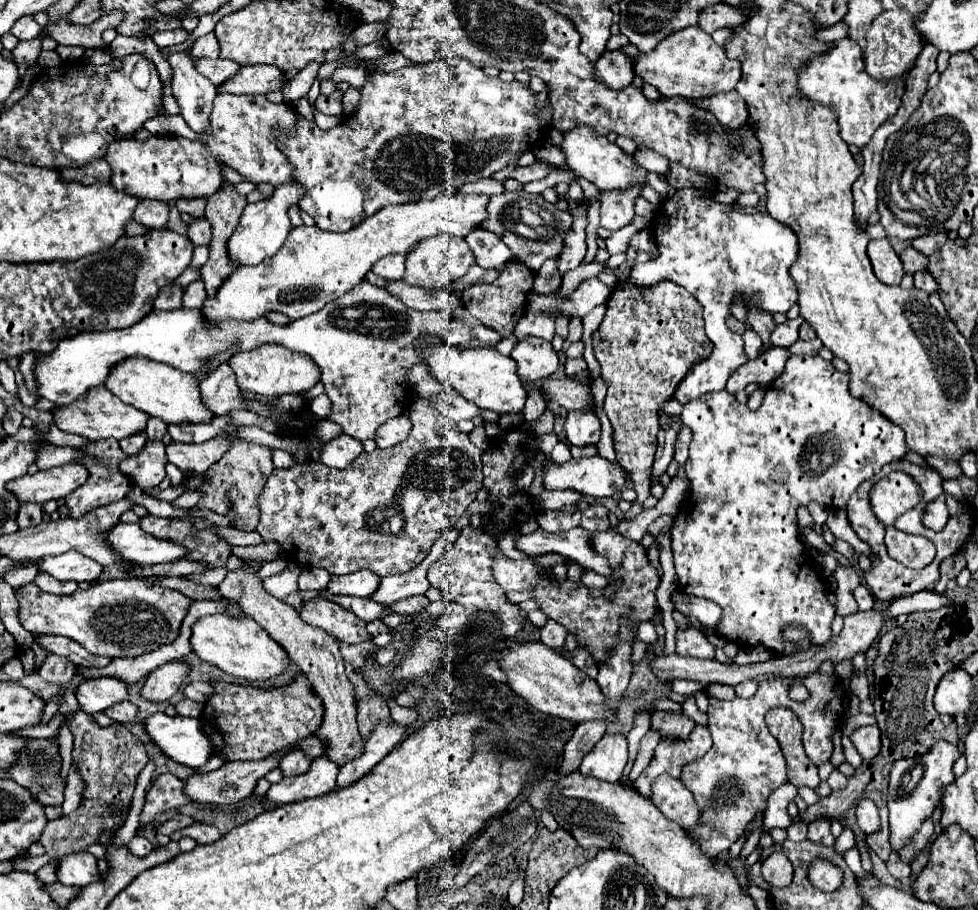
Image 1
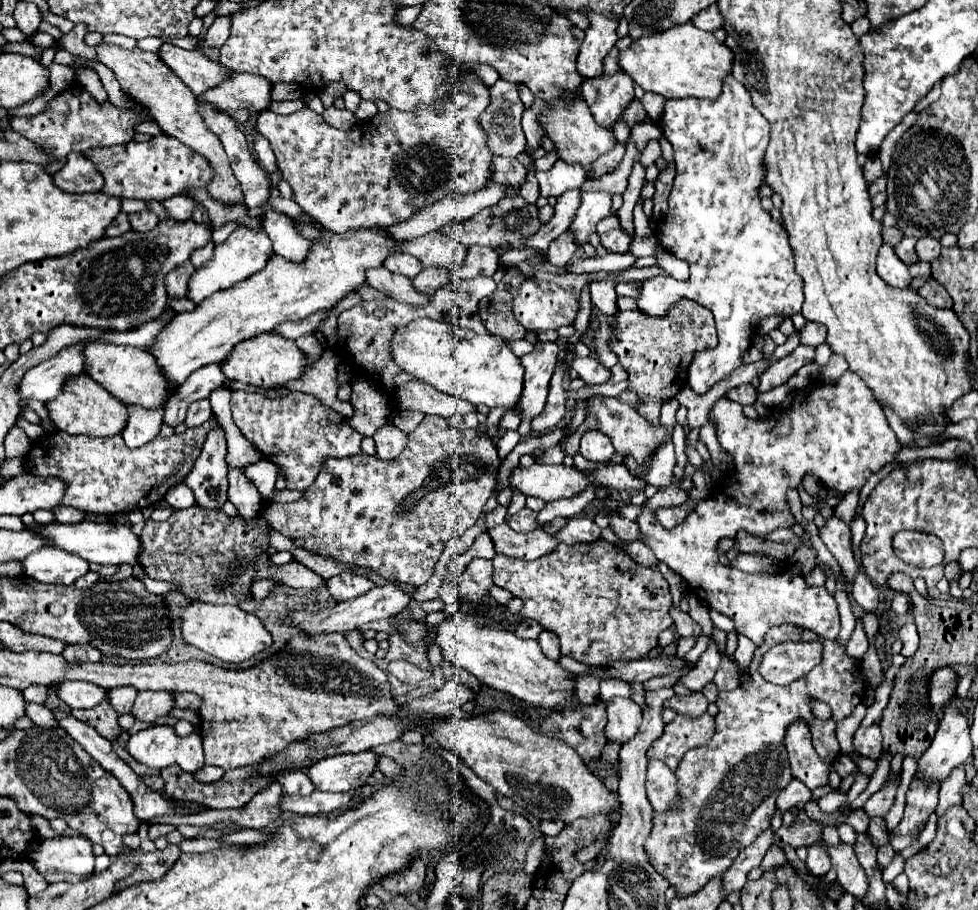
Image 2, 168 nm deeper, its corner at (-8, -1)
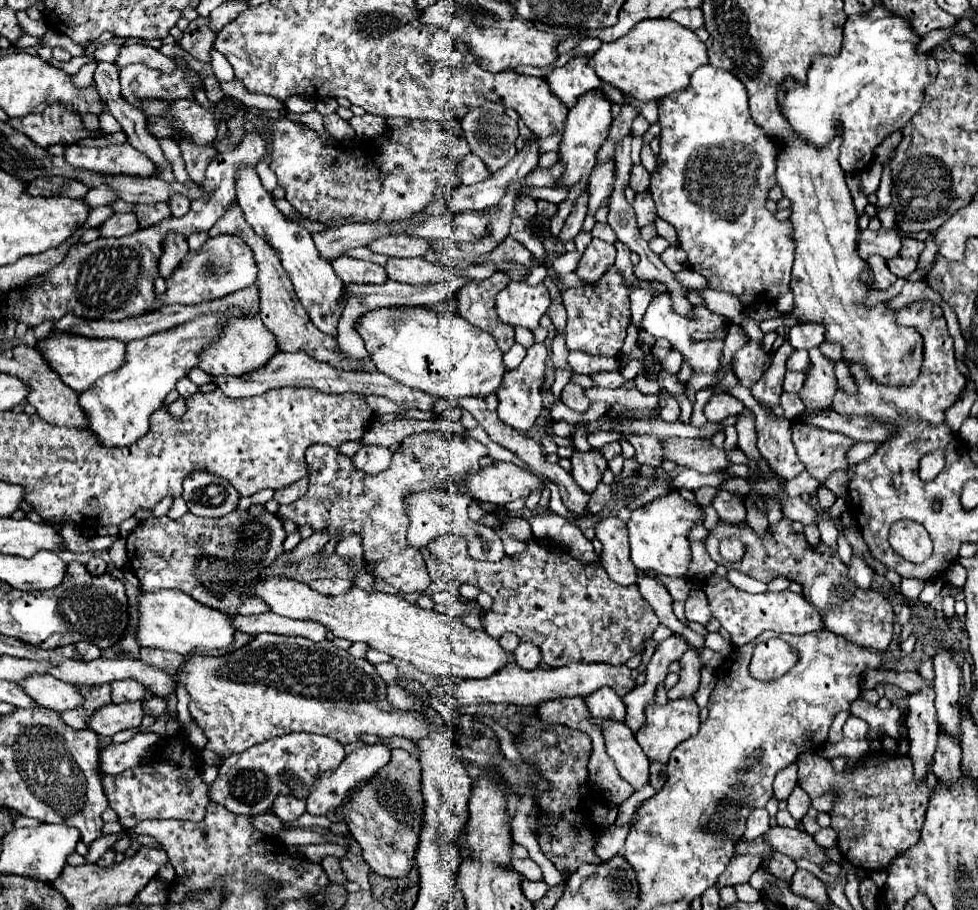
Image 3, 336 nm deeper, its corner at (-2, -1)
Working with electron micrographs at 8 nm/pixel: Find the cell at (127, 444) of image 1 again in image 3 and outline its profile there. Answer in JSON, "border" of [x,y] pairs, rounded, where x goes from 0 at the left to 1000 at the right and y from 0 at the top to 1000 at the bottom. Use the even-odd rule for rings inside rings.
{"border":[[[234,341],[232,345],[201,347],[195,354],[148,369],[130,378],[128,400],[116,411],[101,415],[91,429],[81,433],[81,446],[89,457],[89,473],[105,486],[105,490],[132,490],[152,473],[152,459],[158,451],[167,446],[169,435],[179,429],[179,420],[203,400],[203,387],[224,369],[226,358],[232,349],[246,347],[244,341]]]}

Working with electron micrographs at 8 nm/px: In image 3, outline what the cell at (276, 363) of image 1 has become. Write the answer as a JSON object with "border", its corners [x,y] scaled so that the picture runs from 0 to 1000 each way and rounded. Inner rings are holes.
{"border":[[[244,347],[244,349],[234,349],[226,363],[226,371],[220,371],[218,378],[214,378],[206,387],[206,398],[203,404],[212,411],[218,413],[244,413],[244,411],[255,411],[263,404],[267,404],[275,393],[283,389],[283,374],[279,371],[279,365],[275,365],[265,347]]]}

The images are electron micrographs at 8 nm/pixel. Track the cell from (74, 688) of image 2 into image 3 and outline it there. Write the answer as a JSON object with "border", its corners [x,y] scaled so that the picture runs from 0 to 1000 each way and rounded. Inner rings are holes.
{"border":[[[32,741],[26,749],[19,749],[19,754],[44,778],[64,782],[83,774],[81,758],[54,745],[52,741]]]}

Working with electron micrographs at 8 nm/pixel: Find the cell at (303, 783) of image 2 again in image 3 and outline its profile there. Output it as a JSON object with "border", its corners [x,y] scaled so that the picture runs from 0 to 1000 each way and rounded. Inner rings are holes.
{"border":[[[285,875],[277,888],[289,903],[300,903],[312,892],[312,879],[302,875]]]}

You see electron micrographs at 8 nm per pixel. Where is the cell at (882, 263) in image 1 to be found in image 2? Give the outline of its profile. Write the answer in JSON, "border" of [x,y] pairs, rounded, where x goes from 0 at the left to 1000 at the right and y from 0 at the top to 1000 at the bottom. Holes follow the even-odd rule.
{"border":[[[903,268],[897,281],[897,301],[913,316],[927,316],[931,310],[929,295],[917,284],[913,270]]]}

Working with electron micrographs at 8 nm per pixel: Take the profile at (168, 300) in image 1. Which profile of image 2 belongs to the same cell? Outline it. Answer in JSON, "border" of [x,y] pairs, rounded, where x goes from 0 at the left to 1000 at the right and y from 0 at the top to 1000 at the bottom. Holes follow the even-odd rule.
{"border":[[[189,288],[189,290],[185,290],[183,295],[179,295],[171,301],[169,316],[171,316],[173,327],[189,327],[191,325],[191,314],[193,314],[195,299],[199,299],[197,290]]]}

